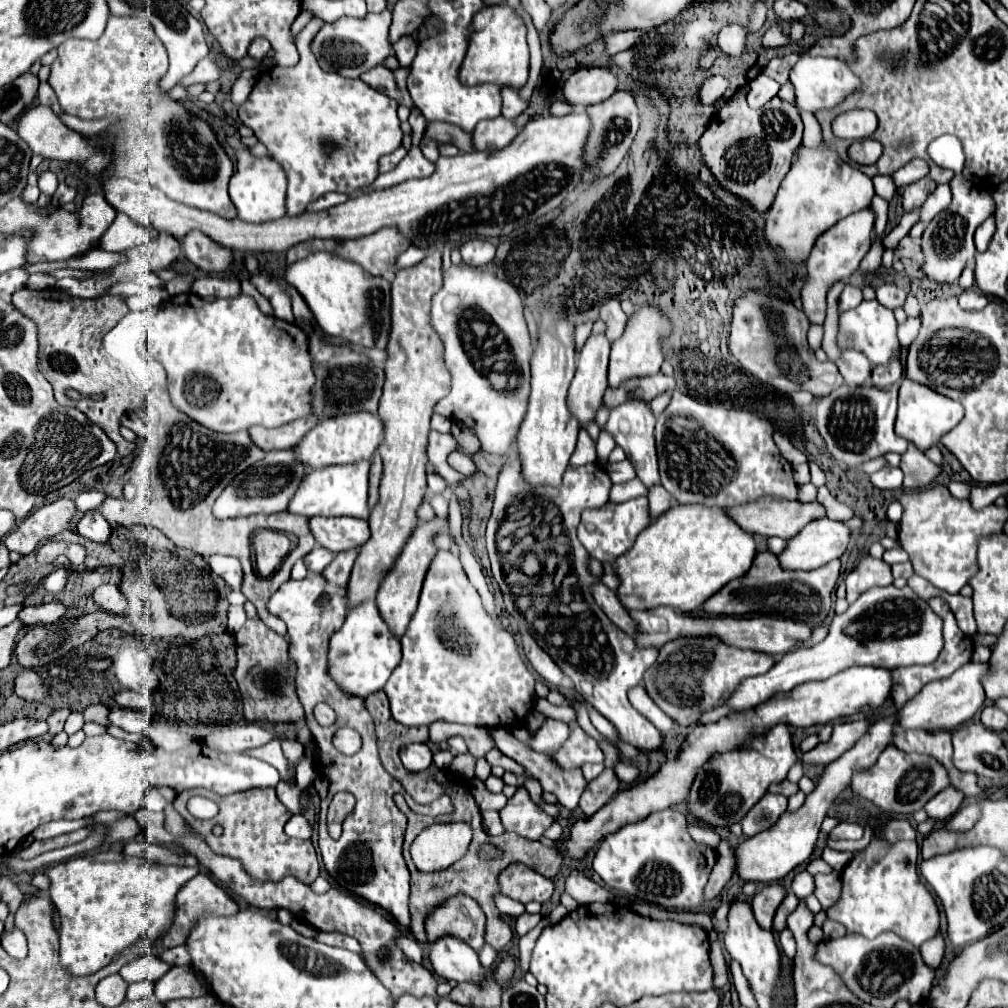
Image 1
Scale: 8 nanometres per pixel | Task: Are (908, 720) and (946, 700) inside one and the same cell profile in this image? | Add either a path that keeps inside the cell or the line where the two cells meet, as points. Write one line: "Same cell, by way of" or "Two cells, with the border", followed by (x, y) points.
Same cell, by way of (928, 711)

